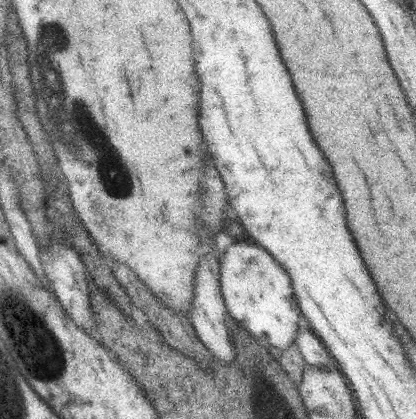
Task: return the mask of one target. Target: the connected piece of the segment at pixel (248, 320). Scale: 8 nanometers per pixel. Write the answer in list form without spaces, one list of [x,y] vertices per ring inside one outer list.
[[[234,240],[225,250],[221,264],[221,290],[228,314],[263,344],[287,350],[297,340],[301,316],[290,276],[271,253],[258,244]]]

